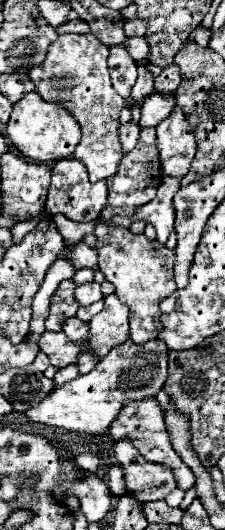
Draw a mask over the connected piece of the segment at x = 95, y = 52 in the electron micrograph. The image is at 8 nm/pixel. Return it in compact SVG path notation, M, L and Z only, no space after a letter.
M62 34L50 44L46 60L30 70L30 80L36 86L36 92L48 100L64 106L80 124L82 140L74 150L74 158L80 160L90 174L90 182L108 180L116 174L122 146L118 140L118 114L124 108L124 98L116 94L110 82L108 66L108 46L96 40L94 34Z

